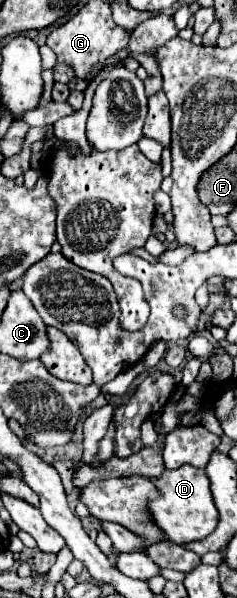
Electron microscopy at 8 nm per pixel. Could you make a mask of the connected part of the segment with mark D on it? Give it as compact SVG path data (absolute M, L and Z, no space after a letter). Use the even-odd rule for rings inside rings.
M181 465L179 469L165 469L159 477L149 477L149 481L157 487L159 497L149 501L149 513L157 527L165 533L167 541L185 545L191 541L199 541L215 531L219 513L213 505L213 497L209 491L209 479L205 469L197 469L191 465Z

